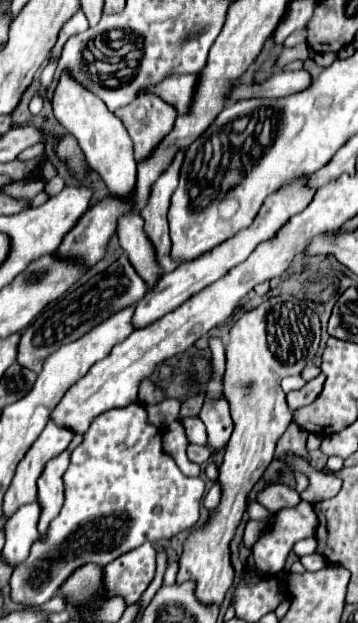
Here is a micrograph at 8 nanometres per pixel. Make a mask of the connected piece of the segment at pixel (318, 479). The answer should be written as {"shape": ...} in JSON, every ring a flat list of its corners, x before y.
{"shape":[[290,456,290,462,292,462,300,472,304,472,304,474,308,476,308,480,310,480,308,488,300,494,300,498,306,500,308,504,320,502,320,500,324,500,324,498,332,498,332,496,336,496,336,494,340,492,342,480,340,480,338,476,318,472,318,470,314,470,314,468,312,468,306,460,302,460,302,458,292,458,292,456]]}

